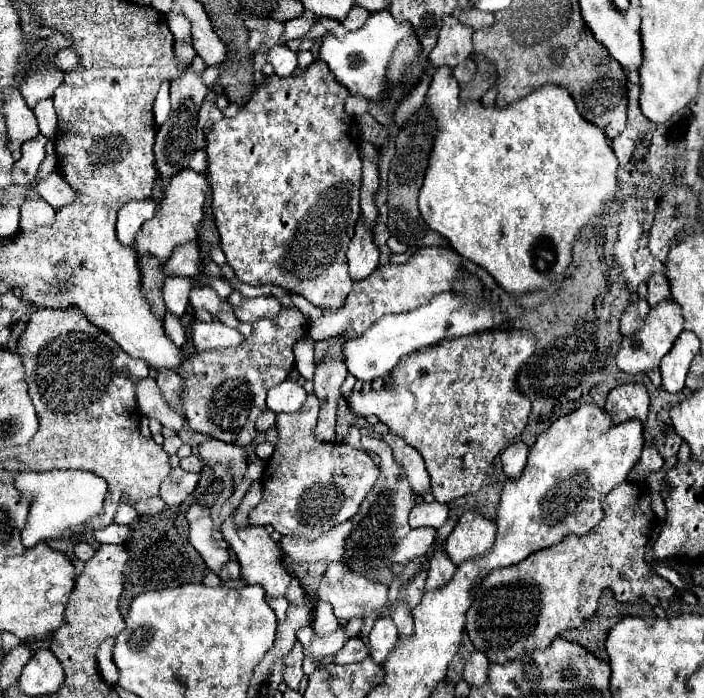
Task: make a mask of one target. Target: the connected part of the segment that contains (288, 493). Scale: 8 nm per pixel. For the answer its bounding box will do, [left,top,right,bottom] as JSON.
[249,394,379,540]

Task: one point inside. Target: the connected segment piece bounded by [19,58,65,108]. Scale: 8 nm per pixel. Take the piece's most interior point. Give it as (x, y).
(41, 81)

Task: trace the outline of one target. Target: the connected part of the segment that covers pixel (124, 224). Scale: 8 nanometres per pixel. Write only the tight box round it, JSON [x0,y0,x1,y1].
[117,198,157,246]

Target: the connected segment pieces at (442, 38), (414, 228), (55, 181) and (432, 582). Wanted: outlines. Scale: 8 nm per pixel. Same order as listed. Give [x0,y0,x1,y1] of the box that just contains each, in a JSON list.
[[429,16,473,66],[387,104,449,246],[30,172,77,210],[425,552,457,590]]

